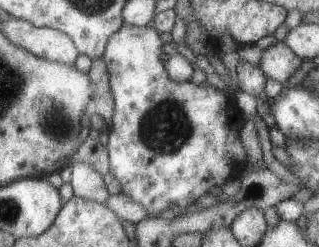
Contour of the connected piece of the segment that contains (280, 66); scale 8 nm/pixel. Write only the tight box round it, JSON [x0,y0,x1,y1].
[260,41,303,84]

